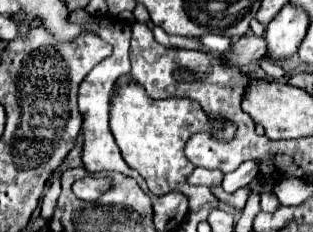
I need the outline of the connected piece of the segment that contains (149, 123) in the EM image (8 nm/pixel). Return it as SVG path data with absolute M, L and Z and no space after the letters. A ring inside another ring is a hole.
M131 82L129 86L123 86L113 100L109 124L123 160L145 178L153 194L161 196L171 190L183 192L189 198L190 212L199 210L205 202L215 200L209 188L197 188L187 182L195 166L185 158L185 144L197 132L213 132L217 140L231 140L235 134L233 122L223 118L209 118L201 106L189 98L153 100L137 82Z

